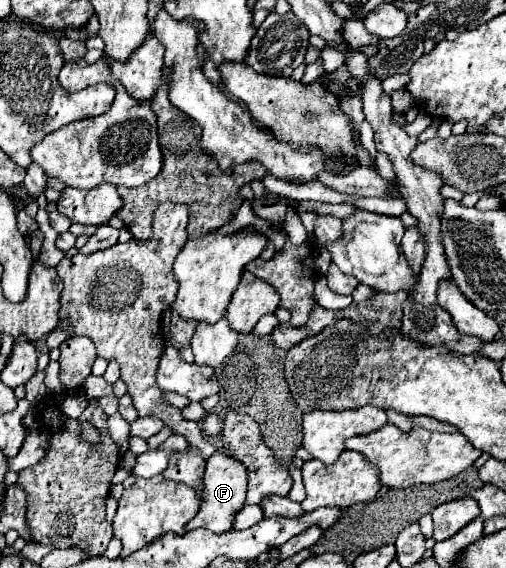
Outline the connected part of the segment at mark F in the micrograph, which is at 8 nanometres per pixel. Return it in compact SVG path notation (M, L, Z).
M214 452L206 462L206 470L202 476L202 492L196 492L198 500L200 500L198 512L186 524L186 532L196 530L196 528L208 528L216 534L230 532L232 524L234 524L234 516L240 512L240 508L244 506L244 500L246 500L246 484L248 484L246 476L248 476L248 472L238 460L234 460L222 452Z

